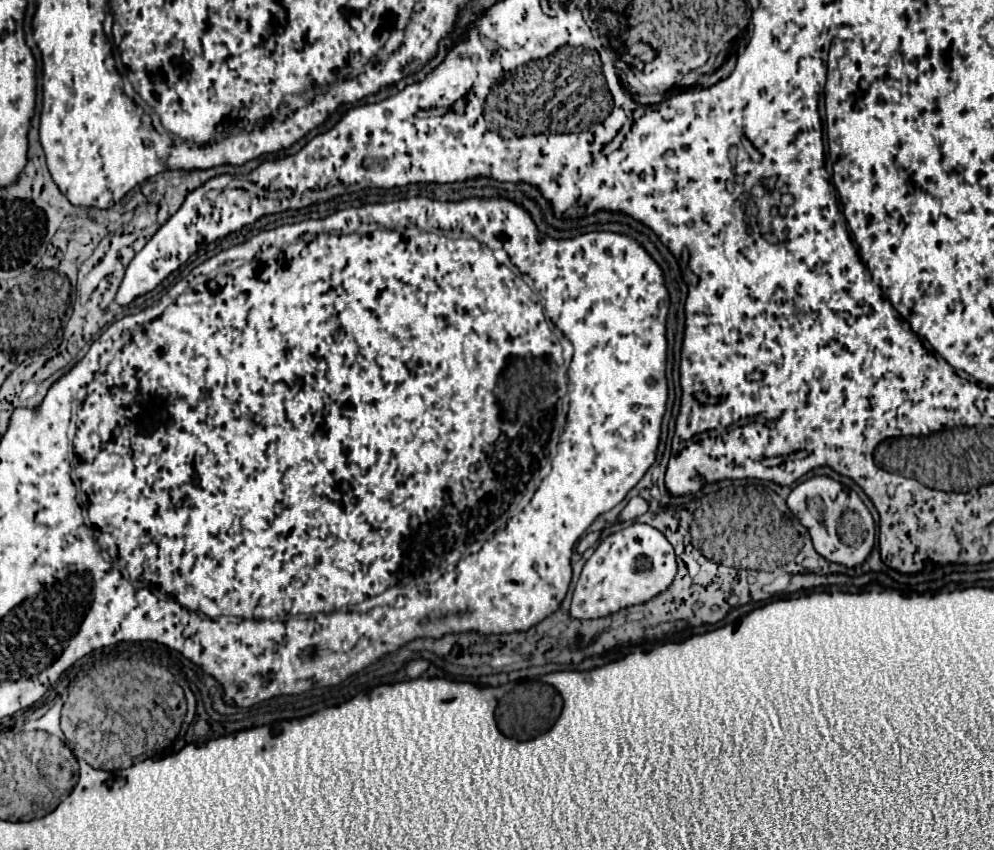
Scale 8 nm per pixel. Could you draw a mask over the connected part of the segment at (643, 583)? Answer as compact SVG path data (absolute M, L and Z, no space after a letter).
M633 522L599 542L585 562L571 600L573 618L601 618L621 608L643 604L663 592L677 574L673 546L649 524Z

